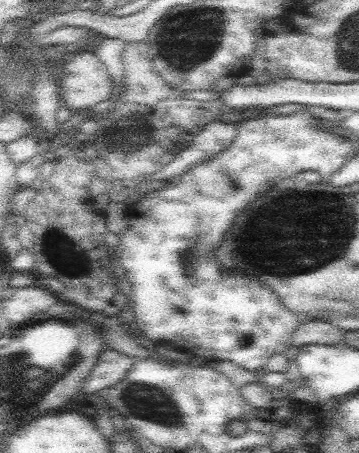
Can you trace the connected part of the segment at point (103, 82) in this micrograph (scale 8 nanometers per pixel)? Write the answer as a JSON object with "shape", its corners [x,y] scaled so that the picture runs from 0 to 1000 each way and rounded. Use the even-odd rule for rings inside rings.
{"shape":[[[231,110],[203,121],[181,143],[167,177],[175,232],[203,249],[256,241],[309,216],[315,183],[315,170],[270,115]]]}

